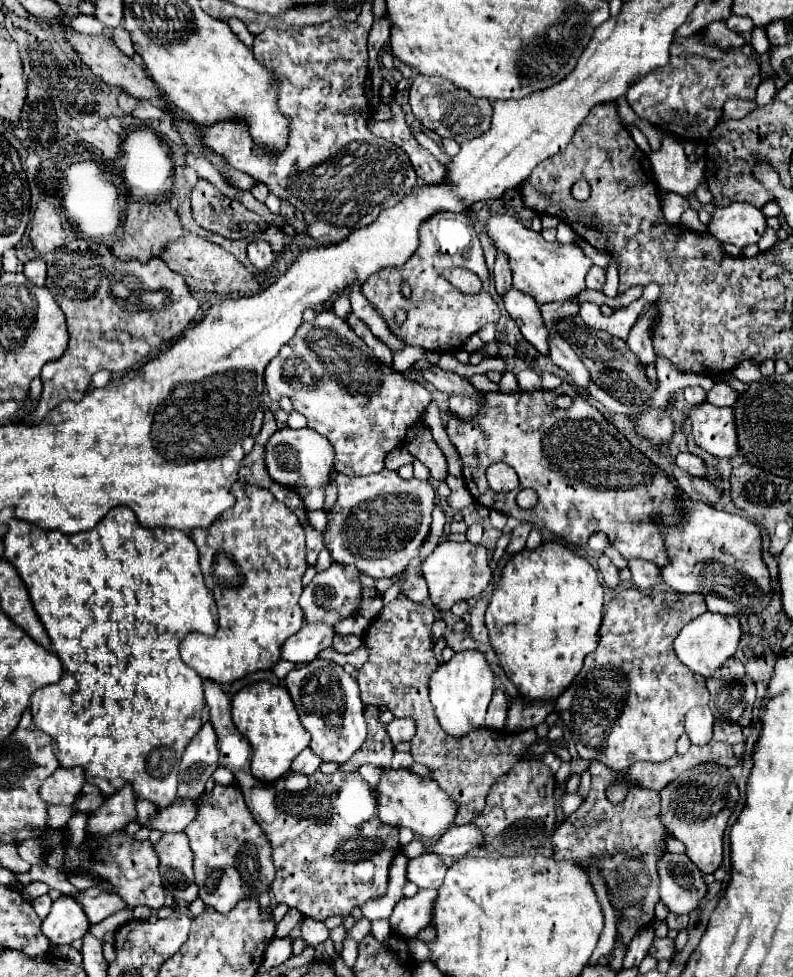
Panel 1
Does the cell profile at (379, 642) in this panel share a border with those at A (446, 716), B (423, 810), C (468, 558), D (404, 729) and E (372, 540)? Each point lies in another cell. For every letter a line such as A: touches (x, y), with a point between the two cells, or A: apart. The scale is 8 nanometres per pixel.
A: touches (436, 714)
B: touches (448, 797)
C: touches (433, 607)
D: touches (415, 722)
E: apart

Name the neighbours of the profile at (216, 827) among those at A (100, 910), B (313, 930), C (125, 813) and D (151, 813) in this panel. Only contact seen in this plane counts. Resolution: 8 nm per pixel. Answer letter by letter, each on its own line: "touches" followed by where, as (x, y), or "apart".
A: apart
B: apart
C: apart
D: touches (195, 817)

